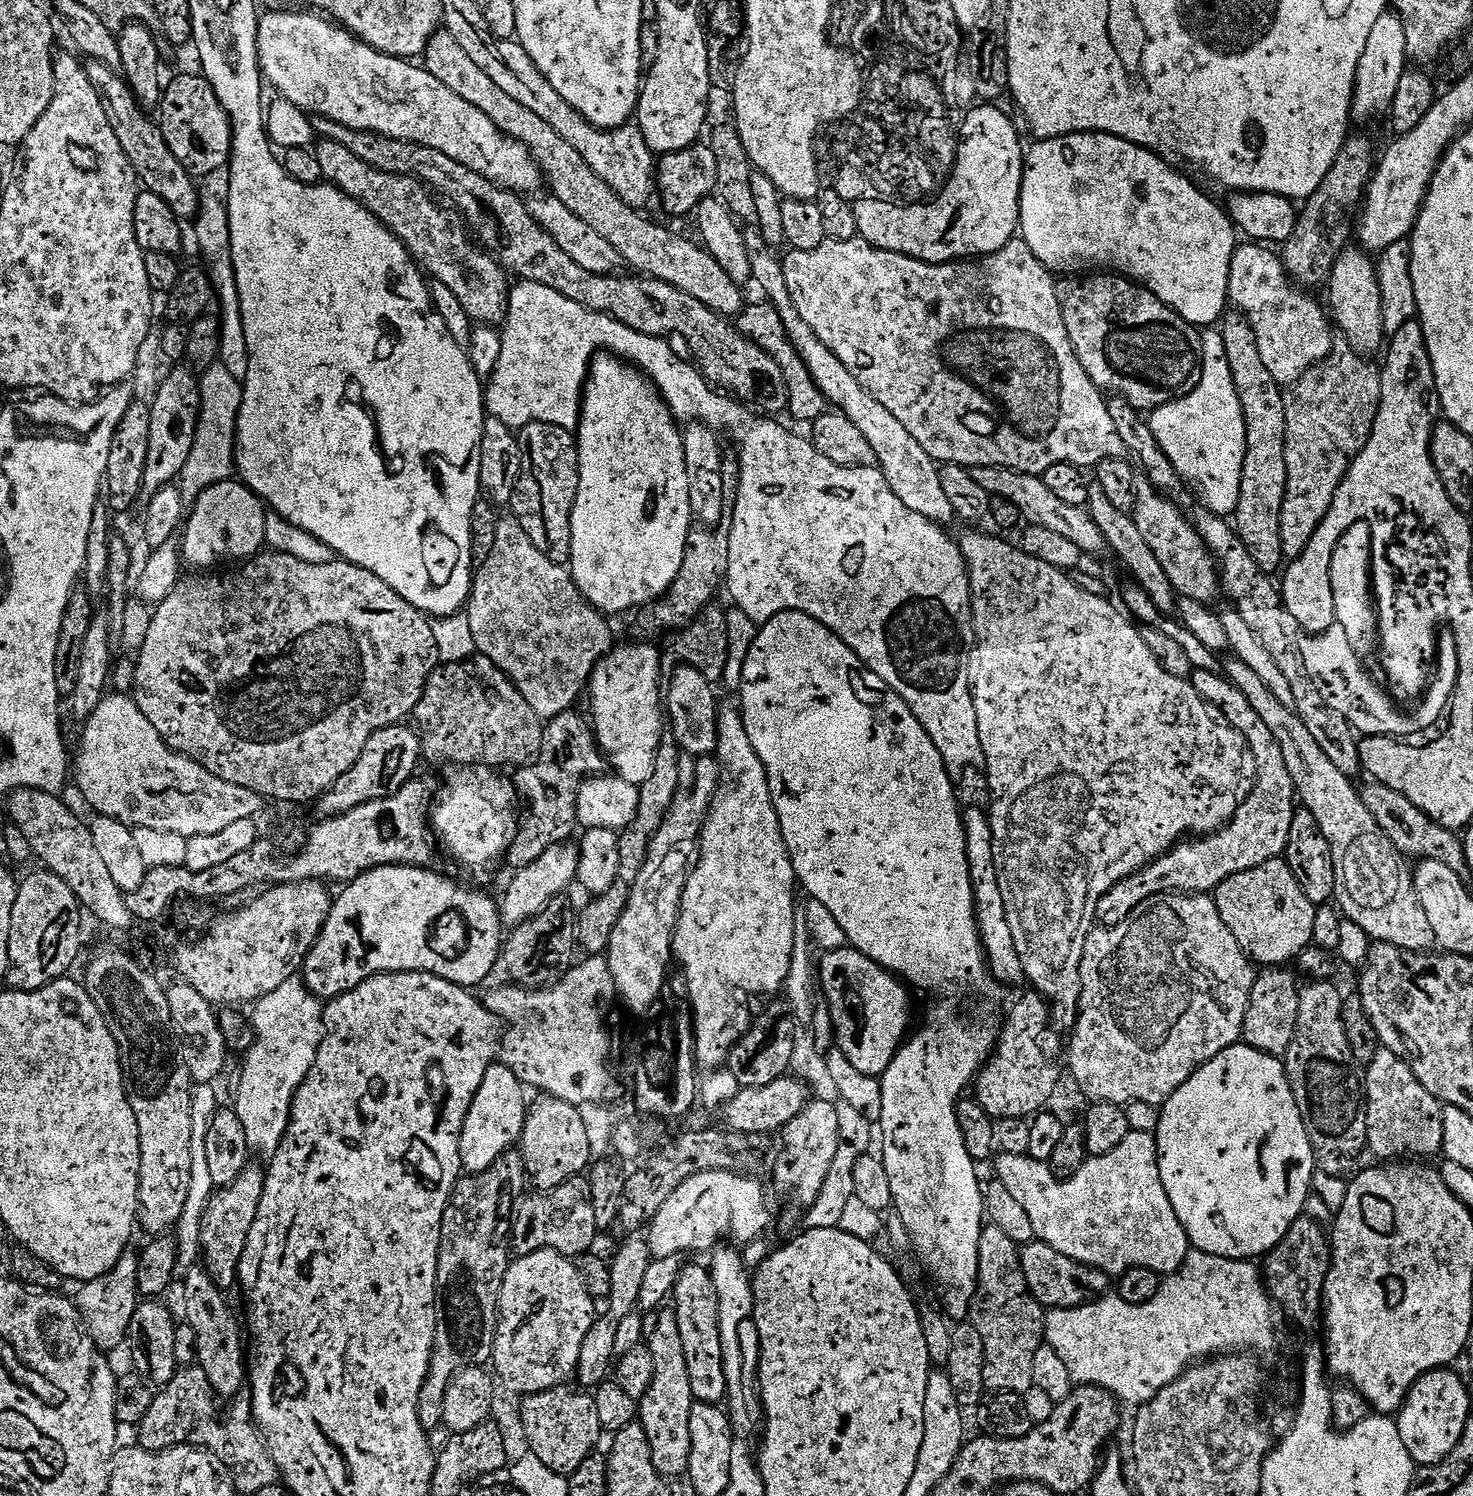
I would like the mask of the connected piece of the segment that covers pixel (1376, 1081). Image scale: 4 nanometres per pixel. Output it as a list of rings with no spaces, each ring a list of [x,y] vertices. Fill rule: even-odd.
[[[1377,1047],[1375,1054],[1366,1064],[1363,1077],[1368,1114],[1367,1151],[1373,1152],[1380,1162],[1396,1162],[1401,1158],[1439,1157],[1442,1152],[1440,1142],[1440,1113],[1442,1105],[1434,1099],[1430,1090],[1414,1078],[1408,1061],[1391,1047]]]

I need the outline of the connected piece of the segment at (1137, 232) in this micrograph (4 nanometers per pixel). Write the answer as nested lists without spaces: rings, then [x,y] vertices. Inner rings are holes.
[[[1075,132],[1069,136],[1059,136],[1049,140],[1036,140],[1033,148],[1027,149],[1024,157],[1024,177],[1020,187],[1020,227],[1019,235],[1034,250],[1034,258],[1053,274],[1092,274],[1097,270],[1111,270],[1155,294],[1161,302],[1172,308],[1186,322],[1197,326],[1212,326],[1223,317],[1229,307],[1228,279],[1232,256],[1238,247],[1237,229],[1234,227],[1227,211],[1220,208],[1200,188],[1195,188],[1180,172],[1175,172],[1163,155],[1150,148],[1143,148],[1129,140],[1111,136],[1105,132]]]

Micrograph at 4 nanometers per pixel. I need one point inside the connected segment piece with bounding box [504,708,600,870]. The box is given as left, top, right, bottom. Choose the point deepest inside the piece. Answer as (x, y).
(568, 748)

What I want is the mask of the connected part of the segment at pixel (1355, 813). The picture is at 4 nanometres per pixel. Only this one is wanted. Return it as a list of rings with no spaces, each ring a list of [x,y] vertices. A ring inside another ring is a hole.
[[[1229,658],[1225,662],[1224,668],[1222,667],[1222,672],[1230,683],[1238,686],[1238,690],[1242,690],[1242,694],[1246,694],[1250,706],[1254,706],[1254,710],[1262,718],[1262,722],[1266,722],[1271,737],[1278,742],[1283,764],[1290,774],[1292,787],[1296,790],[1299,803],[1314,814],[1326,842],[1330,842],[1333,857],[1336,857],[1334,859],[1336,888],[1348,888],[1348,892],[1352,892],[1352,900],[1356,900],[1356,896],[1360,896],[1360,882],[1366,882],[1366,880],[1368,882],[1370,880],[1386,882],[1388,878],[1376,878],[1378,874],[1374,874],[1374,872],[1378,872],[1378,870],[1370,870],[1370,868],[1378,868],[1374,862],[1392,862],[1392,860],[1398,859],[1401,856],[1400,851],[1394,846],[1394,842],[1390,842],[1390,838],[1386,838],[1384,832],[1372,831],[1376,828],[1374,814],[1370,814],[1366,810],[1357,785],[1353,785],[1353,779],[1344,775],[1333,765],[1294,708],[1280,702],[1274,694],[1270,694],[1269,687],[1246,666],[1246,663]],[[1367,828],[1373,833],[1364,832]],[[1347,832],[1352,833],[1348,836],[1348,845],[1343,848],[1336,836],[1344,836]],[[1343,852],[1345,852],[1344,864],[1348,869],[1344,869],[1343,860],[1340,859]]]

